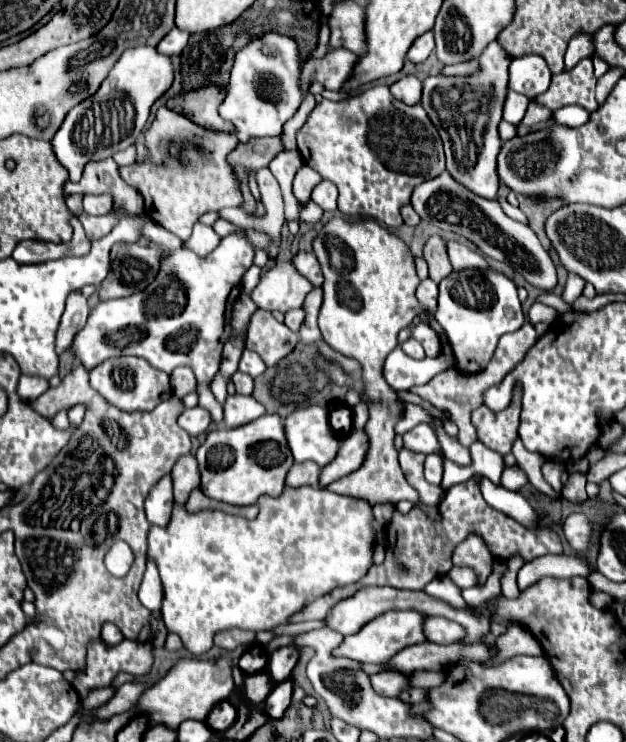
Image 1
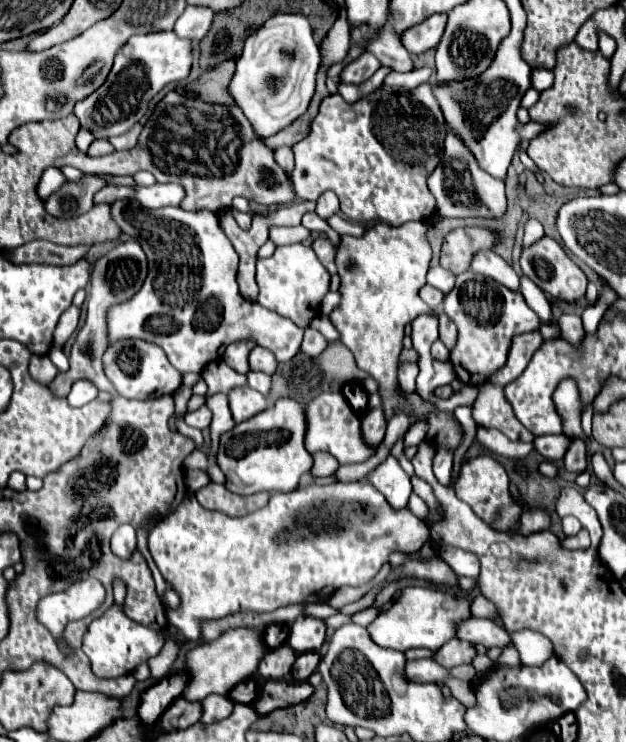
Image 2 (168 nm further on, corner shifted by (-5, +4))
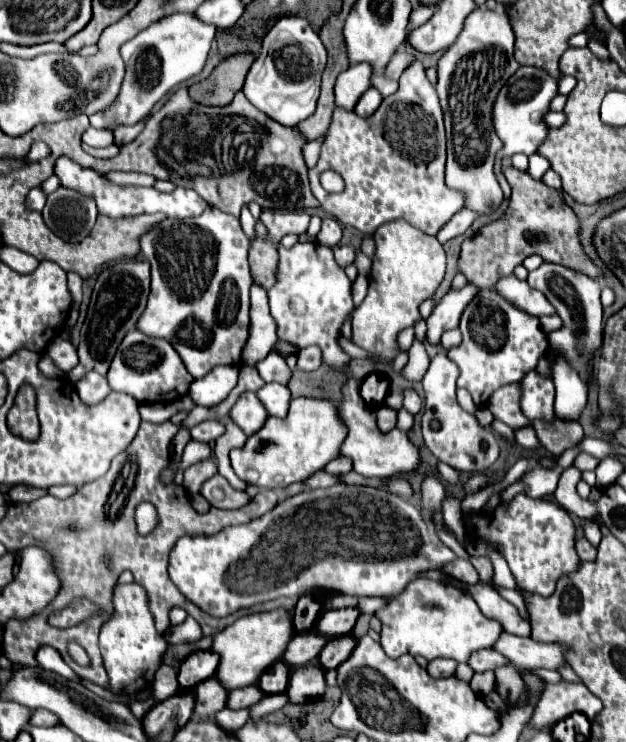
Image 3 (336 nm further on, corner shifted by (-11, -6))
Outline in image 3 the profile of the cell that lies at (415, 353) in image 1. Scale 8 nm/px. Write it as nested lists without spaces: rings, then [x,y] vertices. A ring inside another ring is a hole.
[[[467,284],[461,290],[449,290],[439,300],[433,314],[425,320],[427,322],[427,342],[431,346],[439,346],[441,344],[441,334],[459,326],[461,312],[471,302],[475,292],[477,292],[477,288],[473,284]]]

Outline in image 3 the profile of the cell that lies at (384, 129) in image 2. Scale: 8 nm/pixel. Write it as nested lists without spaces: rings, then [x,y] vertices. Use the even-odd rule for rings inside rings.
[[[413,60],[399,78],[399,90],[393,96],[383,98],[381,106],[369,118],[357,116],[353,110],[335,108],[331,124],[325,132],[321,144],[319,162],[309,170],[309,184],[313,196],[319,200],[321,208],[329,212],[343,226],[353,226],[359,232],[373,236],[375,230],[393,220],[405,220],[407,224],[419,228],[425,234],[437,234],[443,224],[447,224],[453,214],[463,208],[463,194],[449,190],[443,180],[445,174],[445,128],[443,110],[435,86],[427,80],[427,74],[419,60]],[[323,170],[335,170],[345,180],[345,190],[341,194],[329,194],[319,184],[319,174]]]

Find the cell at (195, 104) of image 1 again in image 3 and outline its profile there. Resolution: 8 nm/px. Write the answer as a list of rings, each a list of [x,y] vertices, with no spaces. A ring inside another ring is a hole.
[[[253,54],[231,56],[211,72],[211,76],[189,88],[189,94],[199,104],[207,106],[227,106],[233,102],[233,96],[243,88],[247,68],[251,68]]]

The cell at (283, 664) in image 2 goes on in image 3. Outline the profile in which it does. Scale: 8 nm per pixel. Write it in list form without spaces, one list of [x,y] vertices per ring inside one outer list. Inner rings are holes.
[[[315,632],[295,634],[281,660],[289,668],[301,668],[305,664],[311,664],[325,644],[327,644],[327,640],[323,640],[321,636],[315,636]]]

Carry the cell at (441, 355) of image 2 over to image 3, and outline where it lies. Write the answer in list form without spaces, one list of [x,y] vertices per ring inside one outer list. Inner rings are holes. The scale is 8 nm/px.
[[[437,352],[431,360],[431,366],[423,378],[425,390],[425,408],[423,408],[423,440],[425,446],[445,464],[461,472],[483,472],[499,456],[499,444],[491,428],[481,428],[473,414],[461,410],[455,400],[455,380],[457,366],[447,358],[445,352]]]

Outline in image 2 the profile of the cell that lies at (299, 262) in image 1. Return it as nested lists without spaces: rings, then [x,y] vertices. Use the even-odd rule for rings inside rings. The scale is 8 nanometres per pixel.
[[[317,238],[313,242],[313,250],[317,252],[317,258],[321,260],[321,264],[331,272],[335,274],[337,272],[337,266],[335,266],[335,252],[337,248],[327,240],[327,238]]]

